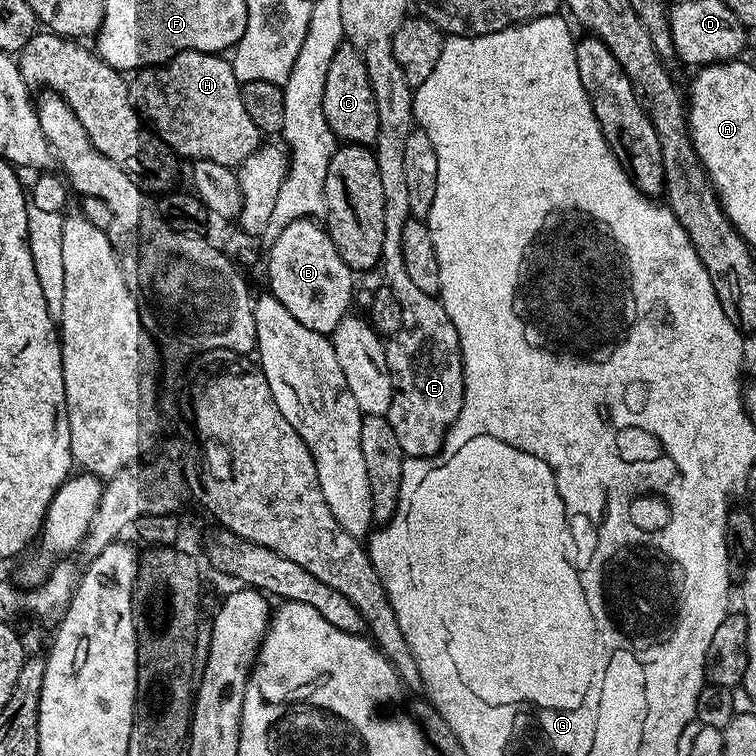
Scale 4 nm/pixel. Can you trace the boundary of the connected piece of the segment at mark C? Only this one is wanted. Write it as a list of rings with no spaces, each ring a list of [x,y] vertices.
[[[340,44],[334,50],[330,70],[326,70],[326,90],[322,94],[322,112],[337,141],[344,144],[372,146],[381,139],[378,102],[374,102],[374,90],[366,74],[366,62],[353,44]]]

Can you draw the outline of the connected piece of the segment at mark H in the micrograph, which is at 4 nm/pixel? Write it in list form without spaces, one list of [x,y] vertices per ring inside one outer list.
[[[179,52],[173,60],[169,60],[167,64],[153,66],[137,71],[130,80],[130,95],[132,103],[136,105],[137,112],[141,117],[154,129],[160,139],[165,140],[170,145],[172,151],[176,153],[177,157],[185,158],[189,161],[193,160],[209,160],[210,162],[222,162],[222,166],[230,169],[235,169],[246,158],[250,158],[260,147],[262,143],[262,134],[258,130],[258,126],[254,126],[254,121],[250,118],[250,114],[246,114],[246,106],[242,106],[241,82],[234,74],[231,63],[223,55],[215,52]]]

